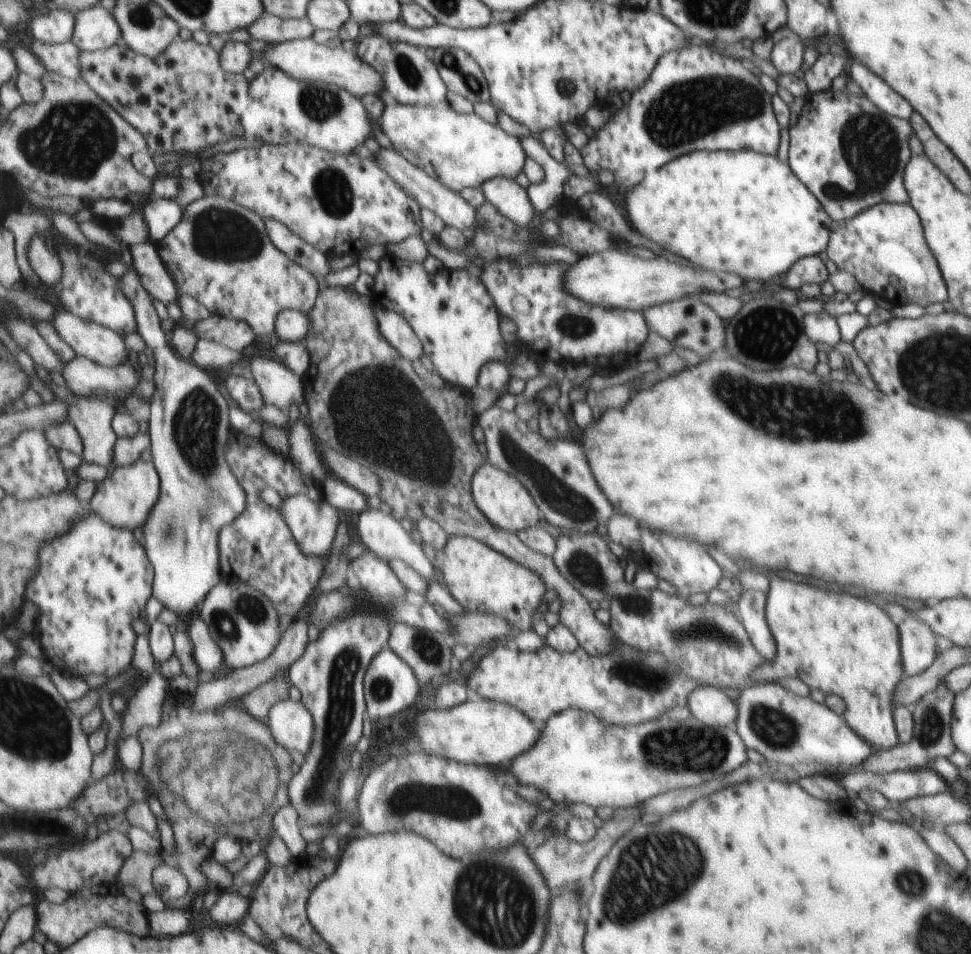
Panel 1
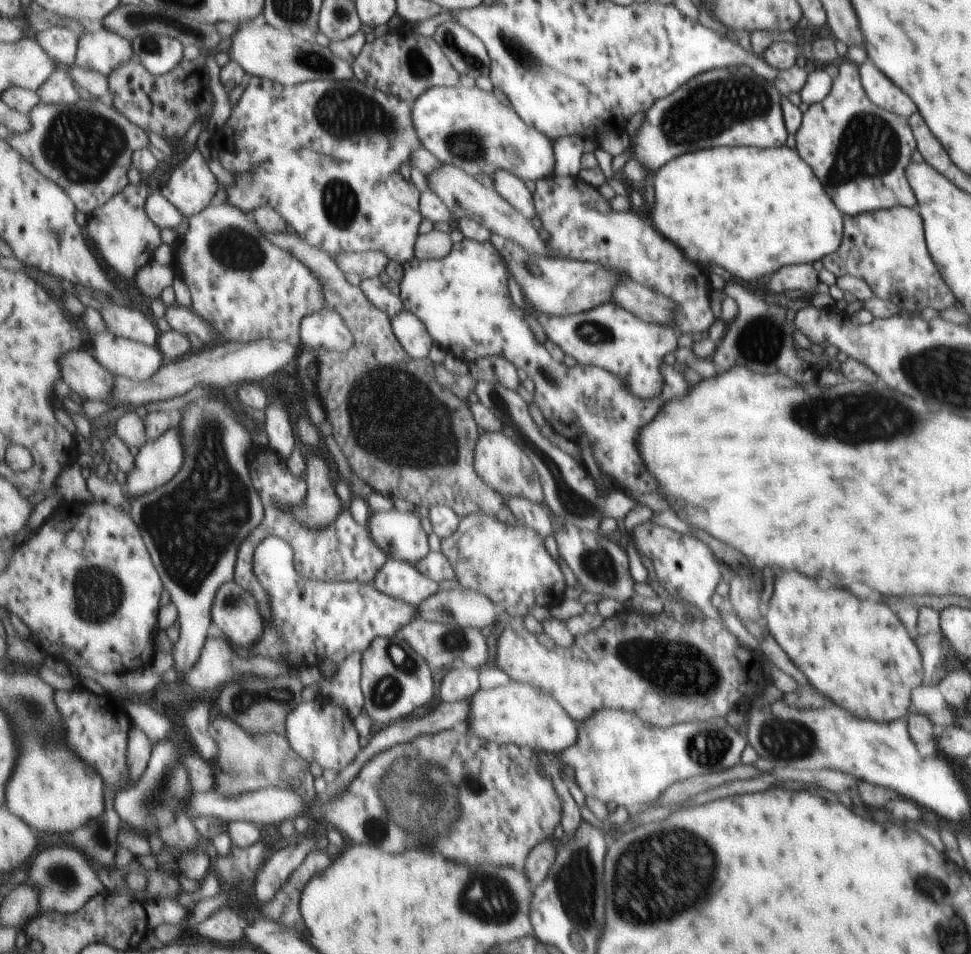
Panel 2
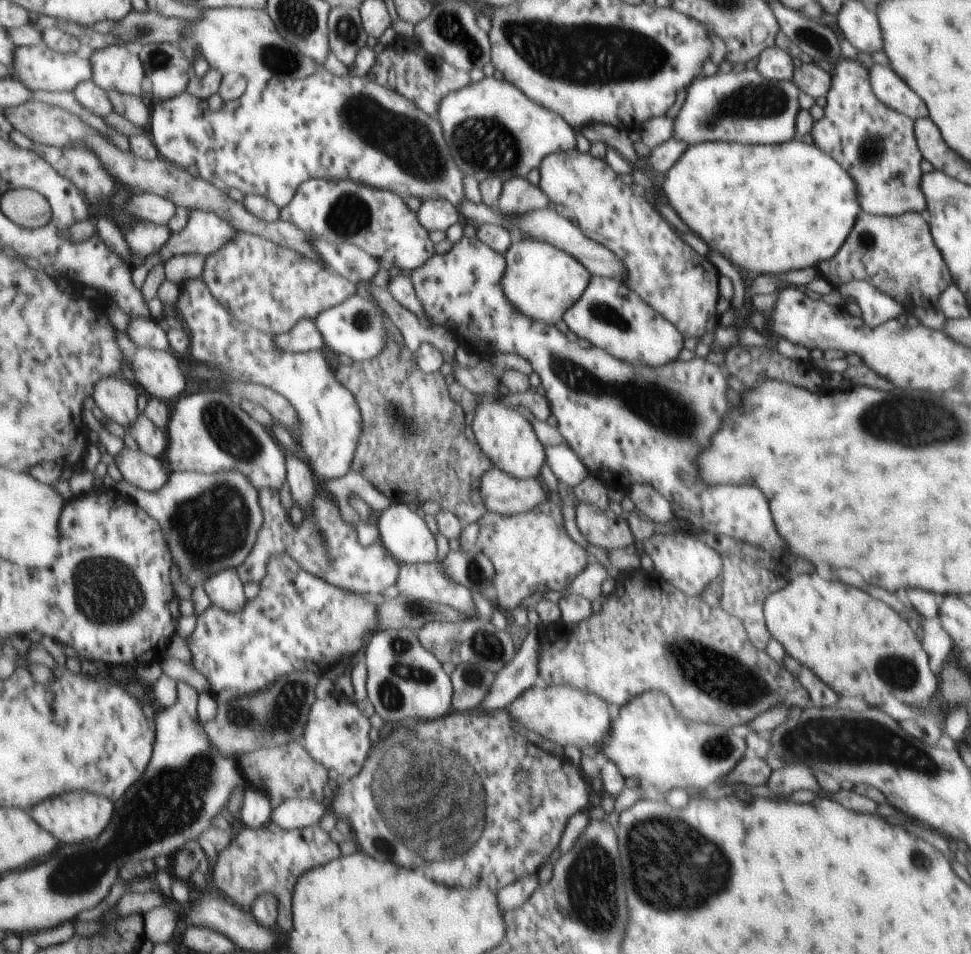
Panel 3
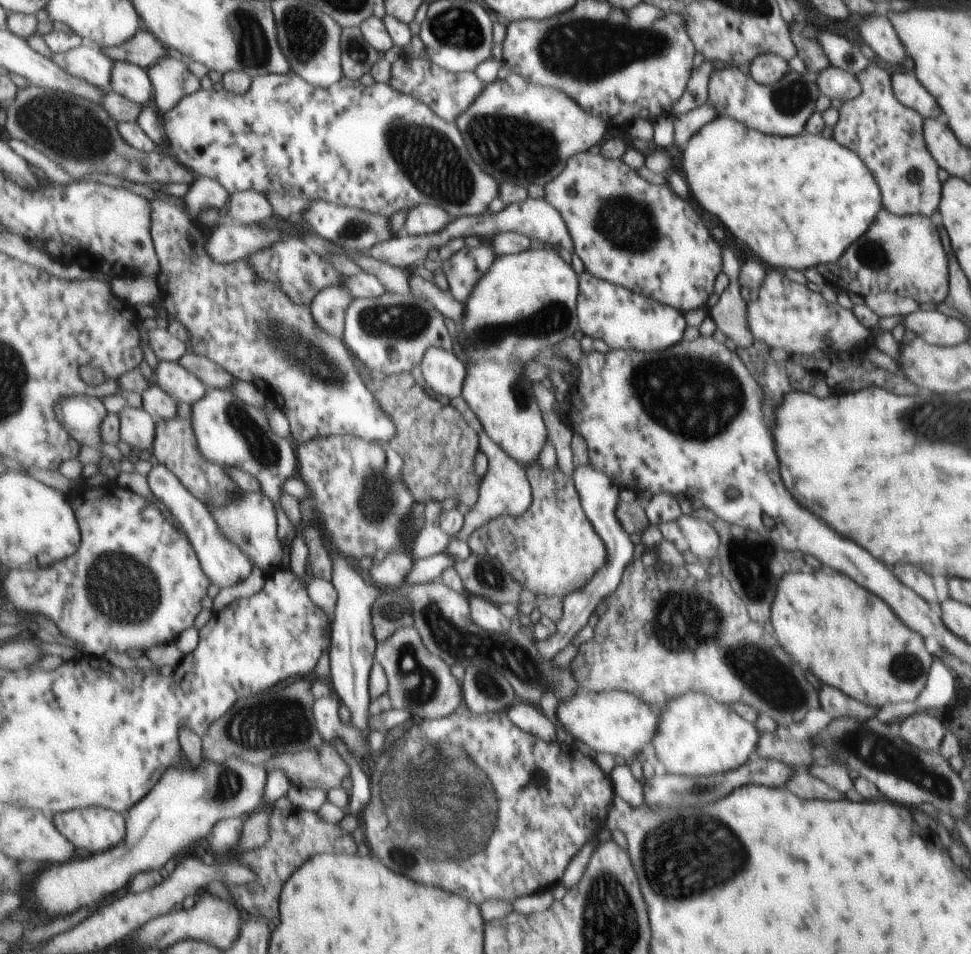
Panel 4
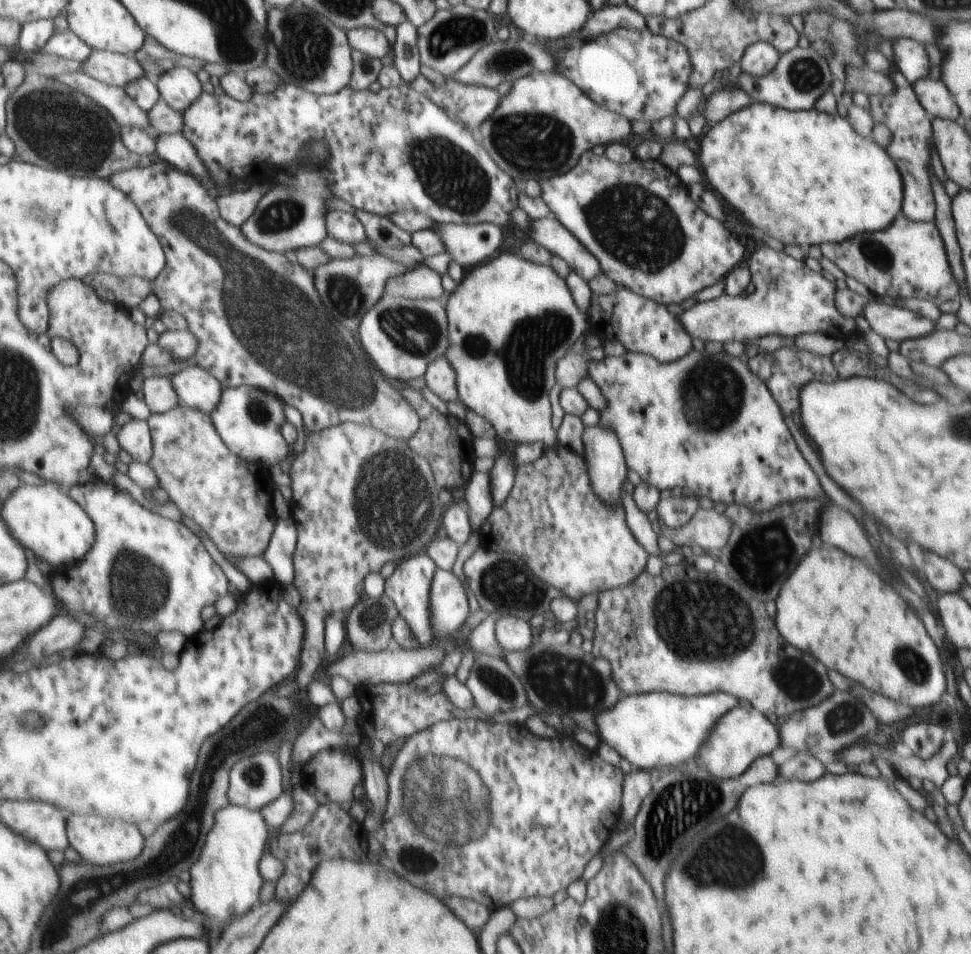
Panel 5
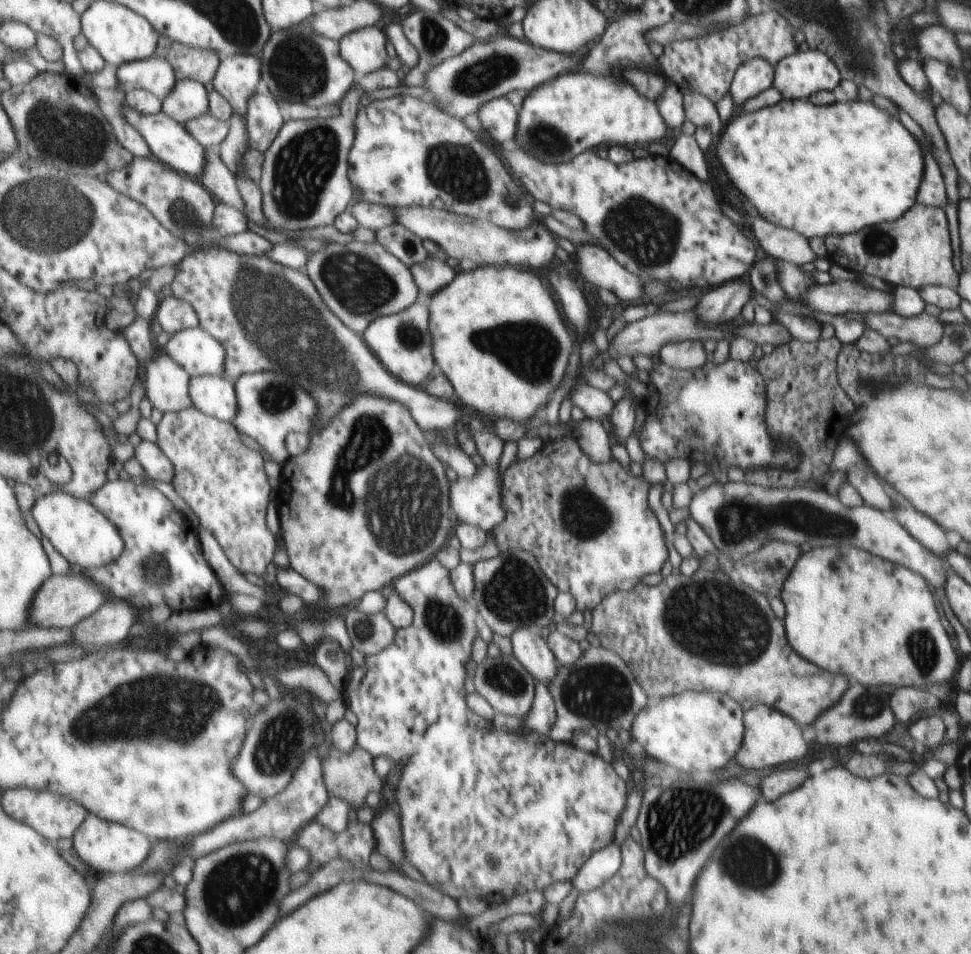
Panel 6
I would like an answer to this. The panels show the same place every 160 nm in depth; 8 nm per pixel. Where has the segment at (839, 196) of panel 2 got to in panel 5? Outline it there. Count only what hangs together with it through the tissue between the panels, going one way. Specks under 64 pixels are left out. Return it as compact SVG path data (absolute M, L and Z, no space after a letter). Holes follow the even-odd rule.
M895 70L888 74L893 85L893 90L884 95L868 96L869 114L872 122L883 124L889 129L891 140L885 150L890 159L899 168L901 176L905 178L903 184L907 186L907 196L903 196L901 214L911 220L933 222L933 195L932 184L929 184L929 152L931 152L931 128L929 120L925 116L922 105L918 103L911 85L903 77L902 73Z

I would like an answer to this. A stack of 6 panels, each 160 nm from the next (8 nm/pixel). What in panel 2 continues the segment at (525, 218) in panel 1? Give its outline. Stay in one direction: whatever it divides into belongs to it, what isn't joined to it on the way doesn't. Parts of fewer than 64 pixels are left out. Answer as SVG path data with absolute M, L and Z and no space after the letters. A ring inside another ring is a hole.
M499 170L493 176L495 189L501 198L505 198L517 212L525 214L527 218L538 216L537 204L535 203L535 193L529 192L525 180L521 176L515 176L513 172Z

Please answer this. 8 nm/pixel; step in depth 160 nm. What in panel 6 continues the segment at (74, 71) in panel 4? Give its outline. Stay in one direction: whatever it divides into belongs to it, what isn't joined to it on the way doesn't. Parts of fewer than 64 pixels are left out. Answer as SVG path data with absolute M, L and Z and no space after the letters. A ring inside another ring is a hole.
M157 56L123 63L115 70L119 86L117 89L125 93L135 89L147 89L162 100L170 95L179 80L169 62Z

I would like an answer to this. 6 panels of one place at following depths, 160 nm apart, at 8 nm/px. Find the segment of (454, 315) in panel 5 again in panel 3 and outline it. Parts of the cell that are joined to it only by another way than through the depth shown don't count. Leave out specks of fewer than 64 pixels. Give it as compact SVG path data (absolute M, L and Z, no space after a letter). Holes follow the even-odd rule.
M515 239L509 247L507 256L507 274L503 278L503 290L507 298L523 314L555 324L563 318L582 296L582 292L591 282L589 270L571 256L571 253L558 249L555 245L537 239ZM497 401L478 402L471 417L476 442L492 460L495 467L519 480L541 479L541 470L547 460L544 445L539 442L535 428L529 420L511 407Z

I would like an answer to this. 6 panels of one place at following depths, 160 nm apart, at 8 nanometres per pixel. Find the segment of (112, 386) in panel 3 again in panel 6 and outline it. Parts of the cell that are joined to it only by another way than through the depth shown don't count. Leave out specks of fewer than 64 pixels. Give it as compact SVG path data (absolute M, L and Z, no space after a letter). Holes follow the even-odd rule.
M141 439L136 446L135 454L141 466L146 470L146 475L152 479L172 484L172 480L175 478L174 464L157 443Z

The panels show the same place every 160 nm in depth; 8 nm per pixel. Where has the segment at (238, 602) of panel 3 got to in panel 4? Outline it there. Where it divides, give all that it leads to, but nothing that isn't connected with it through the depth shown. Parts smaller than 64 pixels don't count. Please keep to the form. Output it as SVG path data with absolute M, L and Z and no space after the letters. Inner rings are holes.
M151 461L149 464L141 464L140 468L142 468L143 473L146 473L152 494L166 505L170 514L189 536L211 584L215 584L219 589L241 584L253 570L253 566L249 562L250 558L242 548L233 544L220 532L218 524L214 521L214 516L211 516L205 503L193 496L191 491L179 480L179 477L165 465Z

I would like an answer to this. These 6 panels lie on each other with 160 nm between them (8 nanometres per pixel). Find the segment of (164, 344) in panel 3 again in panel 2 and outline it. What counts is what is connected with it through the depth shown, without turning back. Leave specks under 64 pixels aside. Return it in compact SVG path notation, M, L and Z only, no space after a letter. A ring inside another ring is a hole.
M113 302L103 304L99 314L107 330L114 335L157 347L159 340L157 336L161 336L161 332L149 314L130 309L126 305L113 304Z

